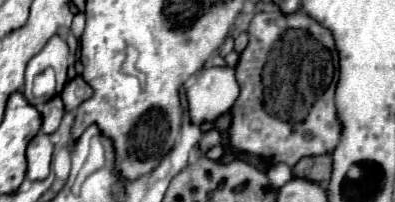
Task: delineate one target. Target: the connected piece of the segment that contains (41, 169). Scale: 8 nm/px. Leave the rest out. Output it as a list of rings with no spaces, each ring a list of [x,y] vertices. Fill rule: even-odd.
[[[39,132],[27,146],[27,178],[29,180],[43,180],[49,176],[53,144],[51,138]]]

